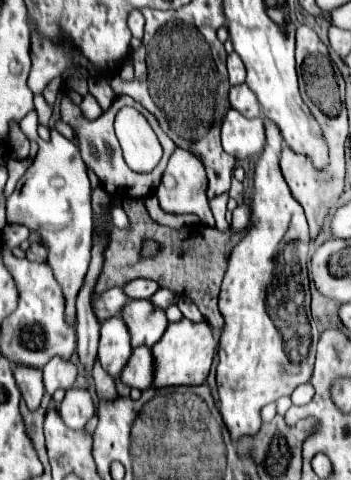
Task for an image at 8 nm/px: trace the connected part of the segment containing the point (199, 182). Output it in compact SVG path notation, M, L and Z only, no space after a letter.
M175 149L175 153L169 159L169 165L163 173L161 185L155 191L161 207L167 213L195 213L195 215L199 215L203 225L215 227L215 219L209 209L209 201L207 201L205 191L207 191L207 175L205 175L205 169L203 169L203 163L199 161L199 157L187 153L185 149Z

